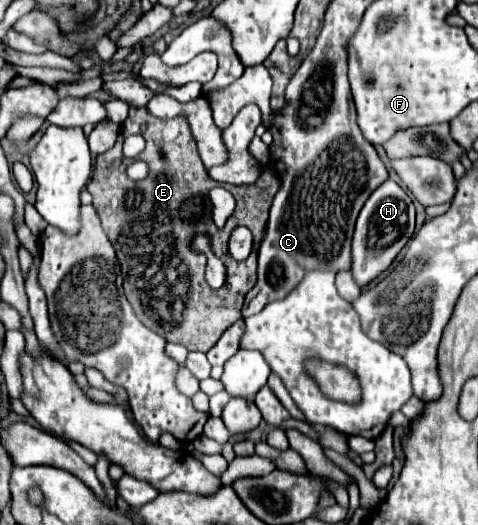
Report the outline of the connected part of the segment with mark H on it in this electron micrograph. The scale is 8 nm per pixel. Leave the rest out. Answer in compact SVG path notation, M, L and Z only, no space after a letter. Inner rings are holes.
M388 179L370 195L370 199L366 201L366 205L358 215L352 237L352 267L350 267L350 273L354 273L354 281L358 281L360 287L366 287L380 273L384 273L398 257L402 247L410 241L412 233L414 233L414 203L396 181Z

